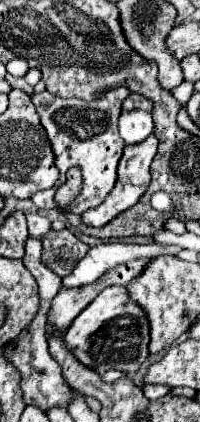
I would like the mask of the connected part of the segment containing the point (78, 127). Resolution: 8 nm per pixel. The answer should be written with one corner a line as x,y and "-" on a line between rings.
116,87
106,91
96,101
80,101
80,99
62,99
48,91
32,95
32,103
36,105
36,111
40,115
42,127
46,129
48,141
54,151
56,167
60,171
58,185
46,191
34,193
32,201
38,209
58,209
58,203
54,201
54,193
64,183
64,175
70,167
78,167
82,171
82,189
76,195
76,199
68,205
70,213
84,213
92,207
98,207
106,195
114,189
116,183
116,167
122,157
124,141
118,135
118,117
122,111
122,101
130,95
128,87

